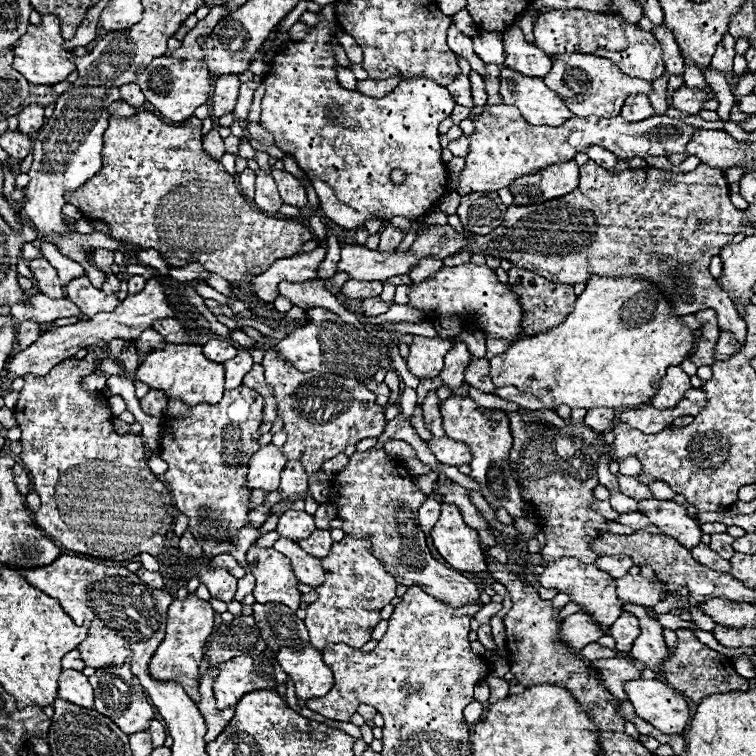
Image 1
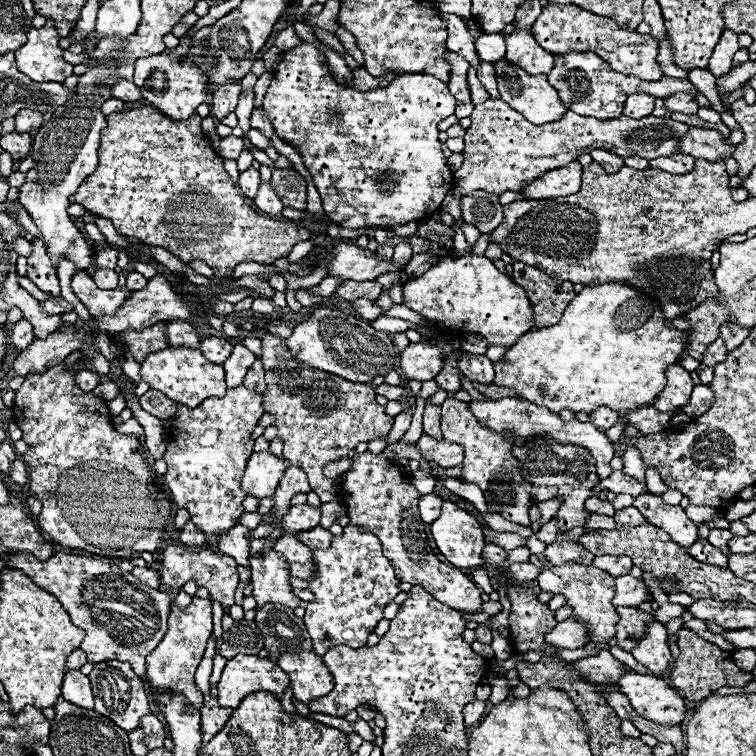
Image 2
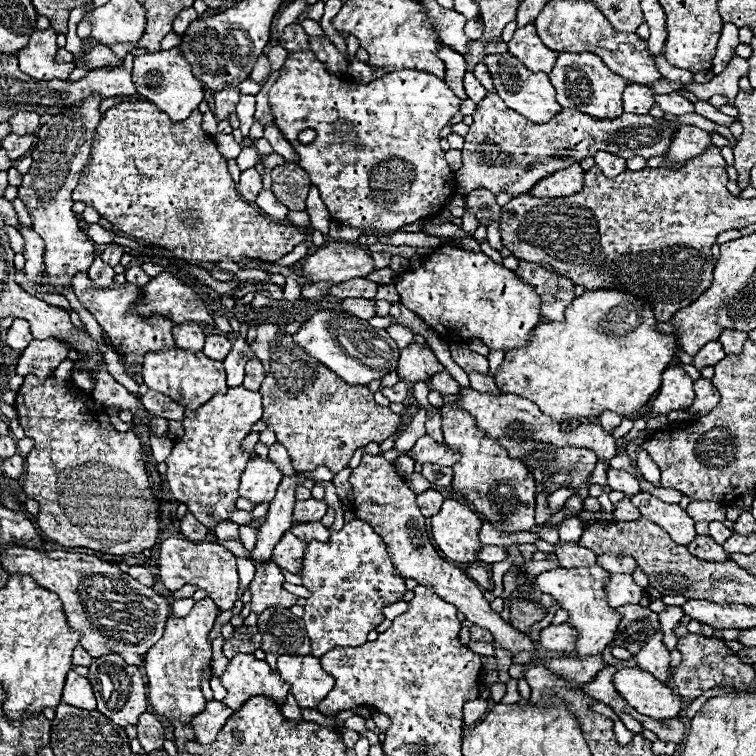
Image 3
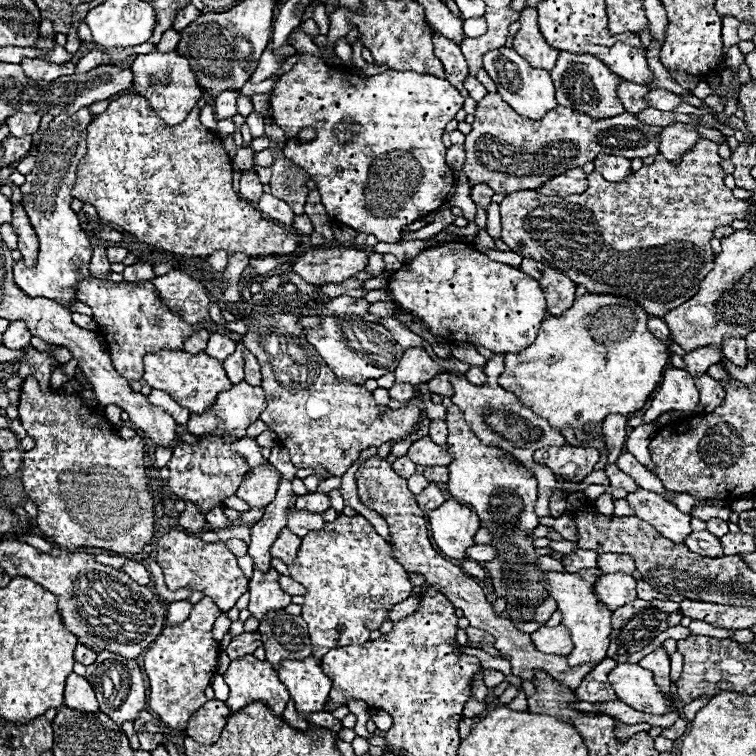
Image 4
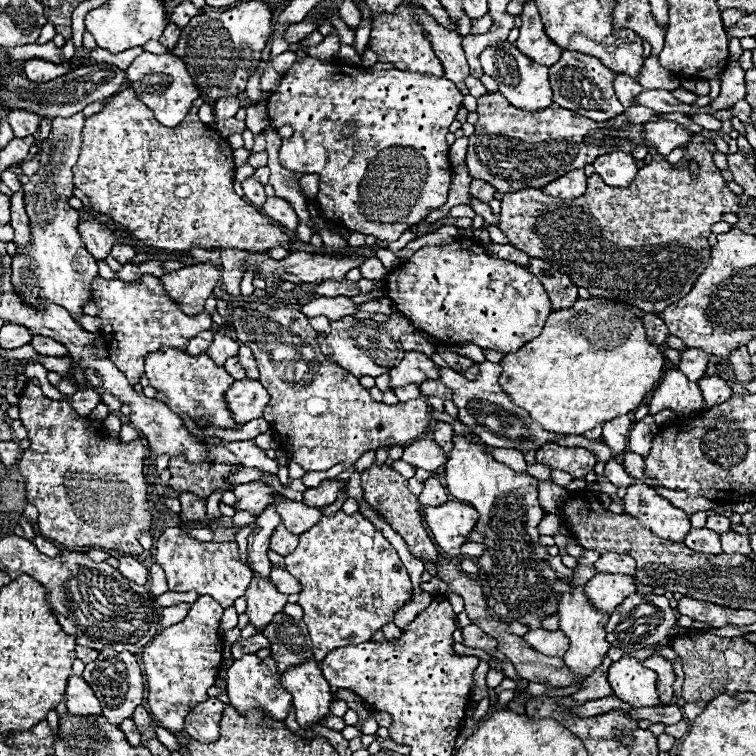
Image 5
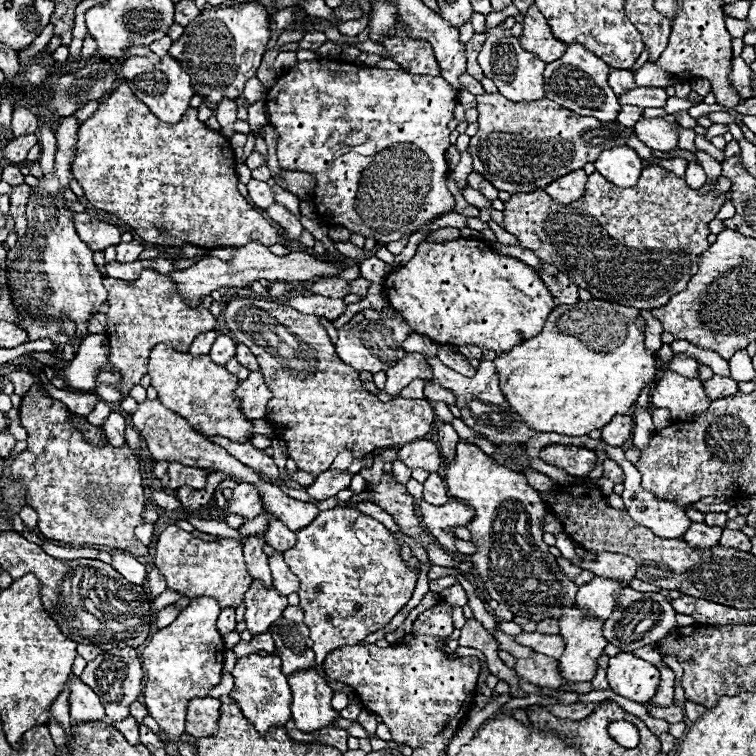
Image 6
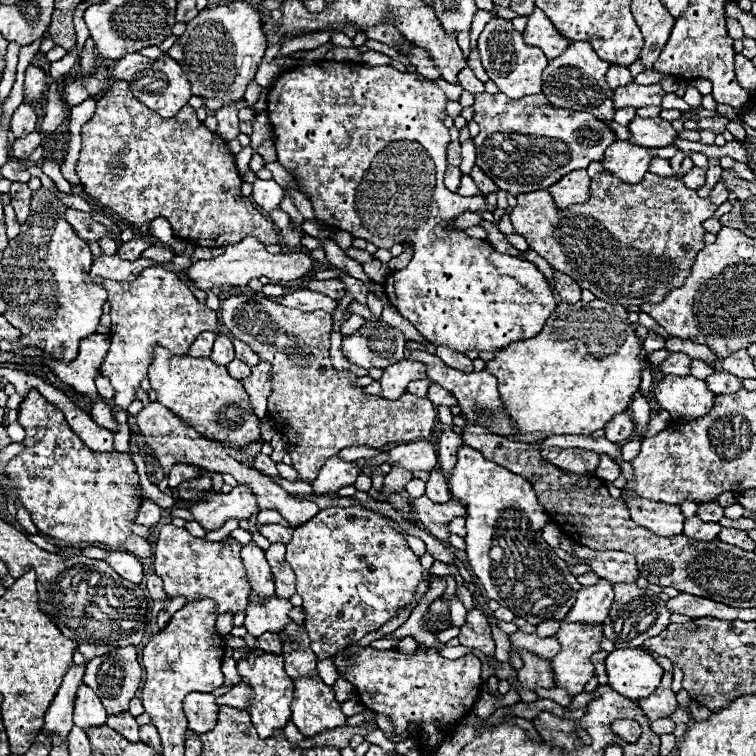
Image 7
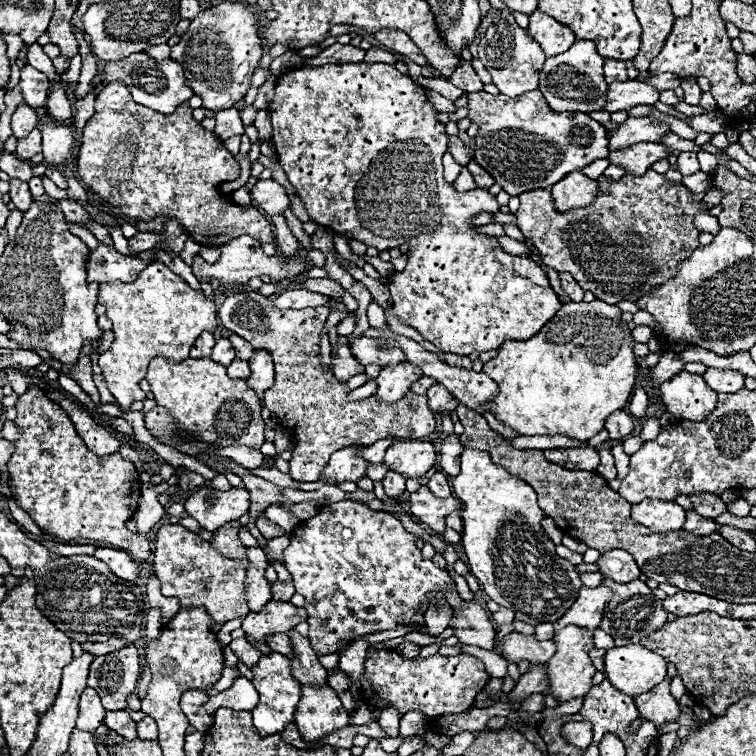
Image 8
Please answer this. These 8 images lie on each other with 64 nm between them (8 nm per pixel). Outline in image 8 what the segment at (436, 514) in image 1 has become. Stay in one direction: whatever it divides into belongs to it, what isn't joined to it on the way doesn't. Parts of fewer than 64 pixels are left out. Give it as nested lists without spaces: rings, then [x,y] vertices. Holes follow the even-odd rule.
[[[436,472],[430,480],[428,480],[428,488],[436,498],[450,498],[450,484],[448,484],[448,476],[442,472]]]

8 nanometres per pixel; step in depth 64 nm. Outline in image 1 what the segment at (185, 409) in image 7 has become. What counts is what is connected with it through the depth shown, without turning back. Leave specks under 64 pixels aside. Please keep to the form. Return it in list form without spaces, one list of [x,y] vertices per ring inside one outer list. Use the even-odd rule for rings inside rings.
[[[166,344],[164,348],[152,350],[150,354],[144,356],[142,364],[138,366],[136,380],[148,384],[150,388],[162,390],[162,392],[164,392],[166,396],[170,396],[170,398],[172,398],[172,396],[184,398],[186,394],[192,394],[192,392],[194,392],[194,402],[188,402],[188,404],[196,404],[196,398],[198,398],[198,402],[220,402],[220,400],[222,400],[222,392],[224,392],[224,366],[210,362],[210,360],[202,354],[202,348],[200,348],[200,346],[194,346],[194,344]]]

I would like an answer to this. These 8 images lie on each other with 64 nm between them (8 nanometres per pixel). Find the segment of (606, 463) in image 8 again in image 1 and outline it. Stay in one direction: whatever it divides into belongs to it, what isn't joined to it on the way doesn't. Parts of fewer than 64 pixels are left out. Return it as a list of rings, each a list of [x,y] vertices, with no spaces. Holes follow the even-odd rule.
[[[618,474],[618,484],[620,484],[620,490],[622,490],[626,496],[634,498],[636,502],[640,502],[642,498],[654,498],[654,494],[650,492],[650,488],[644,486],[644,484],[640,484],[640,482],[636,482],[632,476],[622,476],[622,474]]]

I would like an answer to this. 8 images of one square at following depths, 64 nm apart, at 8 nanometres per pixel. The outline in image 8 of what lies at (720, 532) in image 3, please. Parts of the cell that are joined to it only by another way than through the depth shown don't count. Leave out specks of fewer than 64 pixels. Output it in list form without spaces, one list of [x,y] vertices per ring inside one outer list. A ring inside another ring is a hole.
[[[692,494],[690,500],[694,504],[694,510],[698,514],[702,514],[704,518],[714,520],[720,514],[726,512],[726,504],[720,500],[720,496],[712,496],[712,494]]]

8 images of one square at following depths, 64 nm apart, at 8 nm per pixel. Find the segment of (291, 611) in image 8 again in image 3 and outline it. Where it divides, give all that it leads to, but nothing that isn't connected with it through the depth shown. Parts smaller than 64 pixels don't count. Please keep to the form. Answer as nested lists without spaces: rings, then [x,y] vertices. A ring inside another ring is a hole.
[[[252,560],[256,568],[256,576],[250,582],[250,592],[252,592],[252,612],[260,614],[262,610],[270,606],[286,606],[292,608],[298,602],[298,596],[290,594],[284,590],[284,574],[278,568],[278,564],[270,562],[256,562]]]

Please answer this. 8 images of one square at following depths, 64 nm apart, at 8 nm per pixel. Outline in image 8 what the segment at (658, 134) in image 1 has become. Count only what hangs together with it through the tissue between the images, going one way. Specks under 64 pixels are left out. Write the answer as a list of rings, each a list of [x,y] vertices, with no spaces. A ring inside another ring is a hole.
[[[484,90],[468,94],[468,118],[478,124],[476,136],[476,162],[506,190],[510,196],[518,196],[526,190],[548,188],[554,182],[562,180],[574,170],[586,168],[590,162],[608,156],[608,132],[606,128],[592,120],[584,112],[554,112],[538,90],[526,92],[516,98],[506,98],[504,94],[492,96]]]

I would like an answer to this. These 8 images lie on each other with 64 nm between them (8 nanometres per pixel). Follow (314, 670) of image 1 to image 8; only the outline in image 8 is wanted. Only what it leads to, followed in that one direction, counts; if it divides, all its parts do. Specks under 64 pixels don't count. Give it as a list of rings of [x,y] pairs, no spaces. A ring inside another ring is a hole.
[[[302,684],[302,696],[296,706],[296,726],[302,740],[314,742],[334,730],[348,726],[348,712],[342,708],[340,698],[330,686],[312,688]]]

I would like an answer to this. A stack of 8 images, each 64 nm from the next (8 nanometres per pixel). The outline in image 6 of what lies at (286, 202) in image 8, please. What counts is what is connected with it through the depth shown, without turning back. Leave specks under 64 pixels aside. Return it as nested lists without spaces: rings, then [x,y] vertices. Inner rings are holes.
[[[252,178],[252,180],[246,184],[246,188],[248,188],[250,200],[252,200],[258,208],[268,208],[270,204],[274,204],[274,196],[272,196],[270,186],[268,186],[266,182],[260,182],[260,180],[254,180],[254,178]]]

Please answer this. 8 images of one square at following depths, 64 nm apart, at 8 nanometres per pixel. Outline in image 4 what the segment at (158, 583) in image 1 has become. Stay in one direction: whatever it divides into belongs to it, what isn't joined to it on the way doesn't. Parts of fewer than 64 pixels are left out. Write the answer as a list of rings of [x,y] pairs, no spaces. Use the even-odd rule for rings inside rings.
[[[126,560],[126,564],[122,566],[122,570],[124,570],[132,580],[136,580],[138,584],[142,584],[142,586],[148,586],[148,584],[150,584],[150,572],[148,572],[140,562]]]

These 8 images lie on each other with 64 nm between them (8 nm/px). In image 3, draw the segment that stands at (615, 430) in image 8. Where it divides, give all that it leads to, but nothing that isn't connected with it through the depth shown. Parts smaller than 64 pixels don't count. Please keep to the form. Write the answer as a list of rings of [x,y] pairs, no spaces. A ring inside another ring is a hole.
[[[604,410],[604,412],[598,416],[598,420],[600,420],[600,426],[602,426],[606,432],[612,432],[612,430],[622,422],[622,416],[616,414],[616,412]],[[609,461],[606,462],[598,462],[596,468],[592,472],[592,476],[590,476],[590,484],[599,484],[602,486],[606,485],[606,470],[609,468]]]

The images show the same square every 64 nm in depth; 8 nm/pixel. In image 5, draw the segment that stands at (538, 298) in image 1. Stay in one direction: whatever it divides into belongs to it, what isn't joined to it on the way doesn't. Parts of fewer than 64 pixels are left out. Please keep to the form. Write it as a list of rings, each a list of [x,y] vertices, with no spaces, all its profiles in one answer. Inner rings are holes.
[[[530,258],[530,264],[526,266],[530,274],[538,276],[544,284],[544,290],[552,302],[552,310],[562,310],[568,306],[574,306],[578,300],[578,286],[570,282],[570,278],[558,270],[554,270],[550,264],[546,264],[540,258]]]

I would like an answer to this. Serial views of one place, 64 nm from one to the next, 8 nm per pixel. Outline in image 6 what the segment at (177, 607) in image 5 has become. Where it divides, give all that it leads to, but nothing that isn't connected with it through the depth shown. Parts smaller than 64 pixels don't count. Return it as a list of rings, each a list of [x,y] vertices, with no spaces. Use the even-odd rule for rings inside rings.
[[[166,606],[166,608],[162,608],[162,610],[158,612],[158,622],[156,622],[156,626],[158,626],[158,628],[166,628],[166,626],[170,626],[170,624],[178,618],[180,612],[182,612],[182,608],[174,608],[174,606]]]

